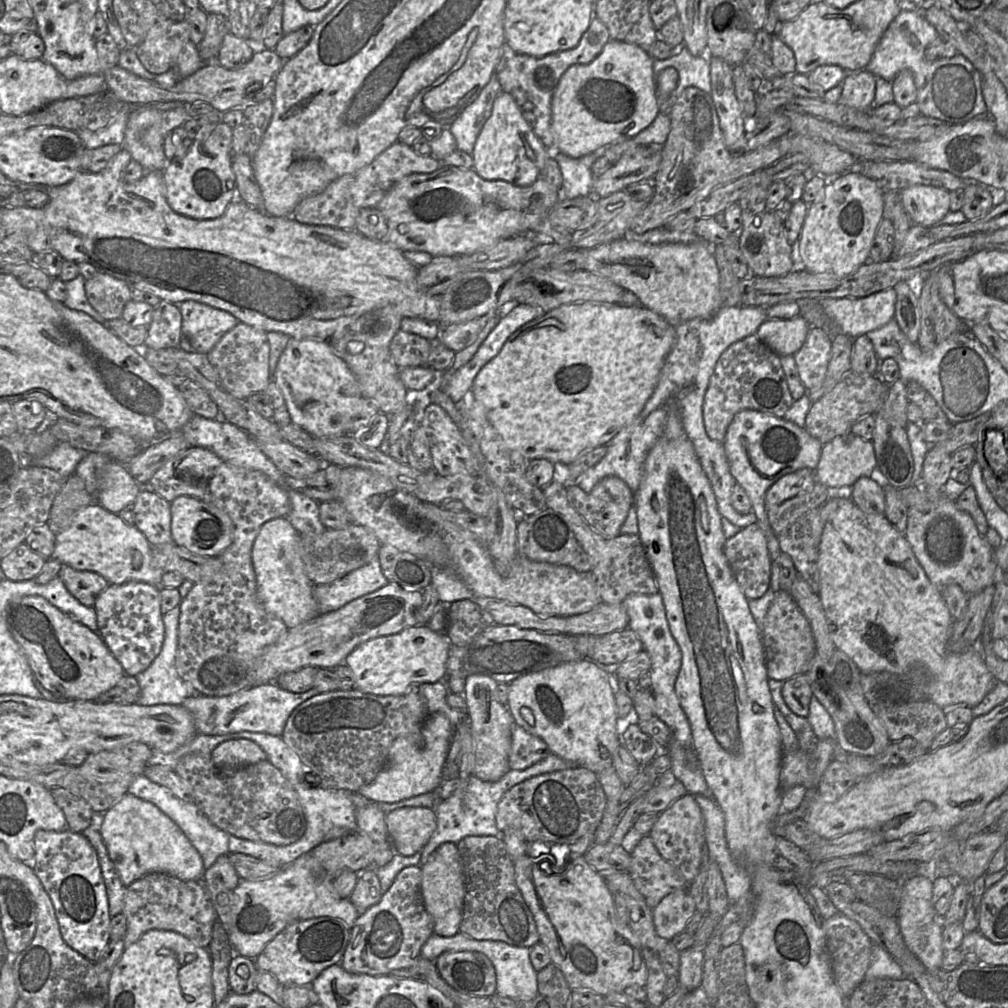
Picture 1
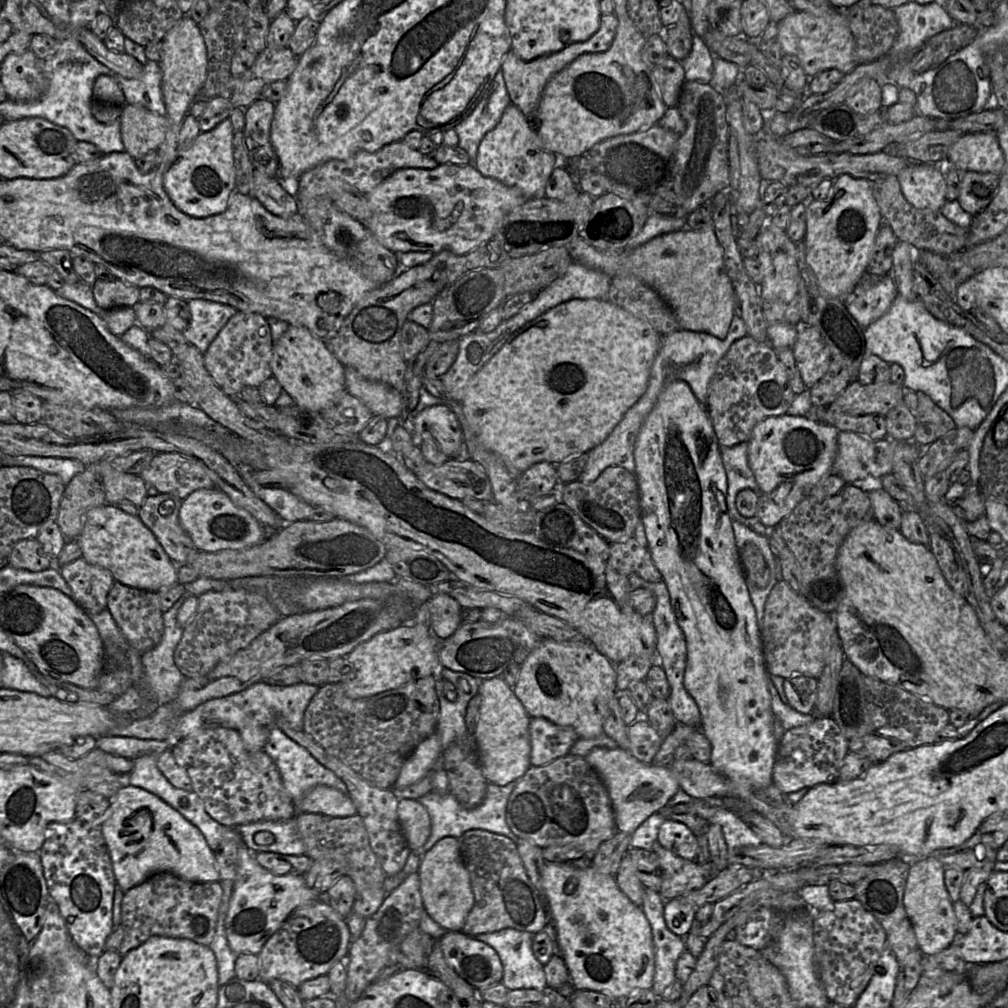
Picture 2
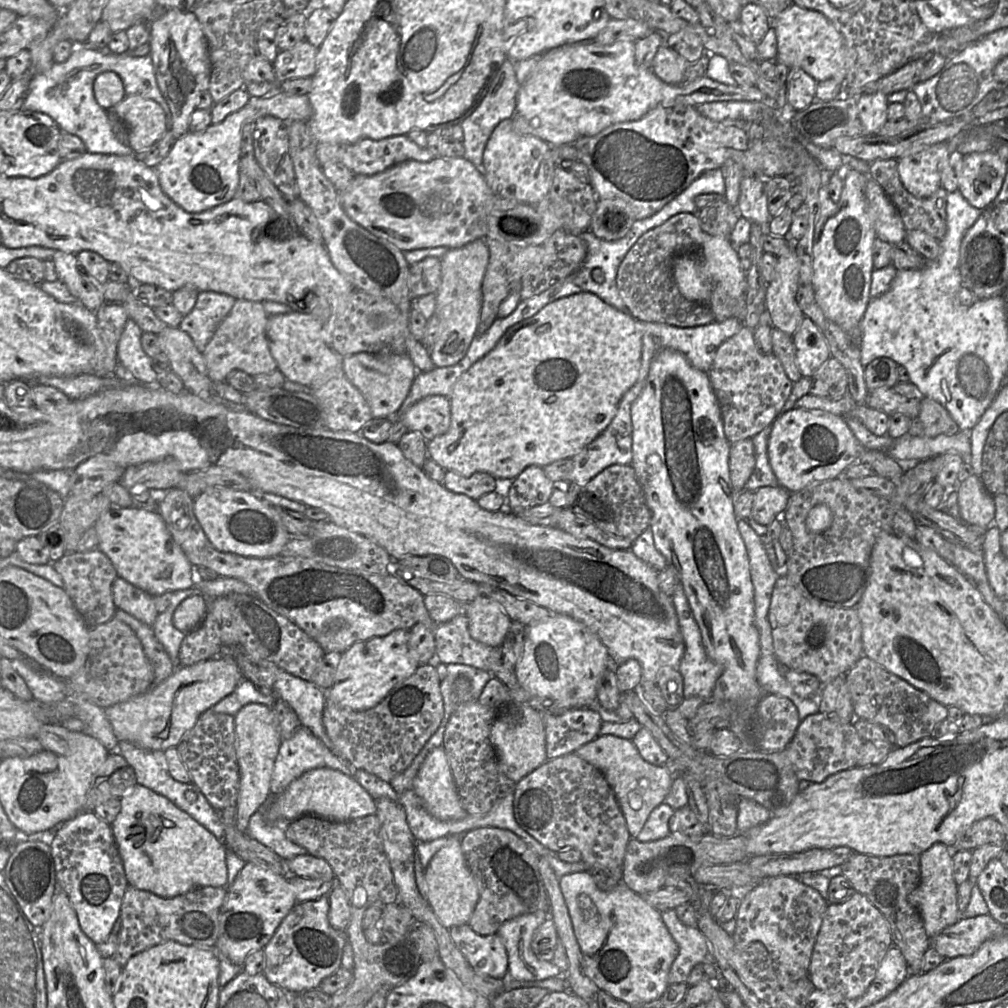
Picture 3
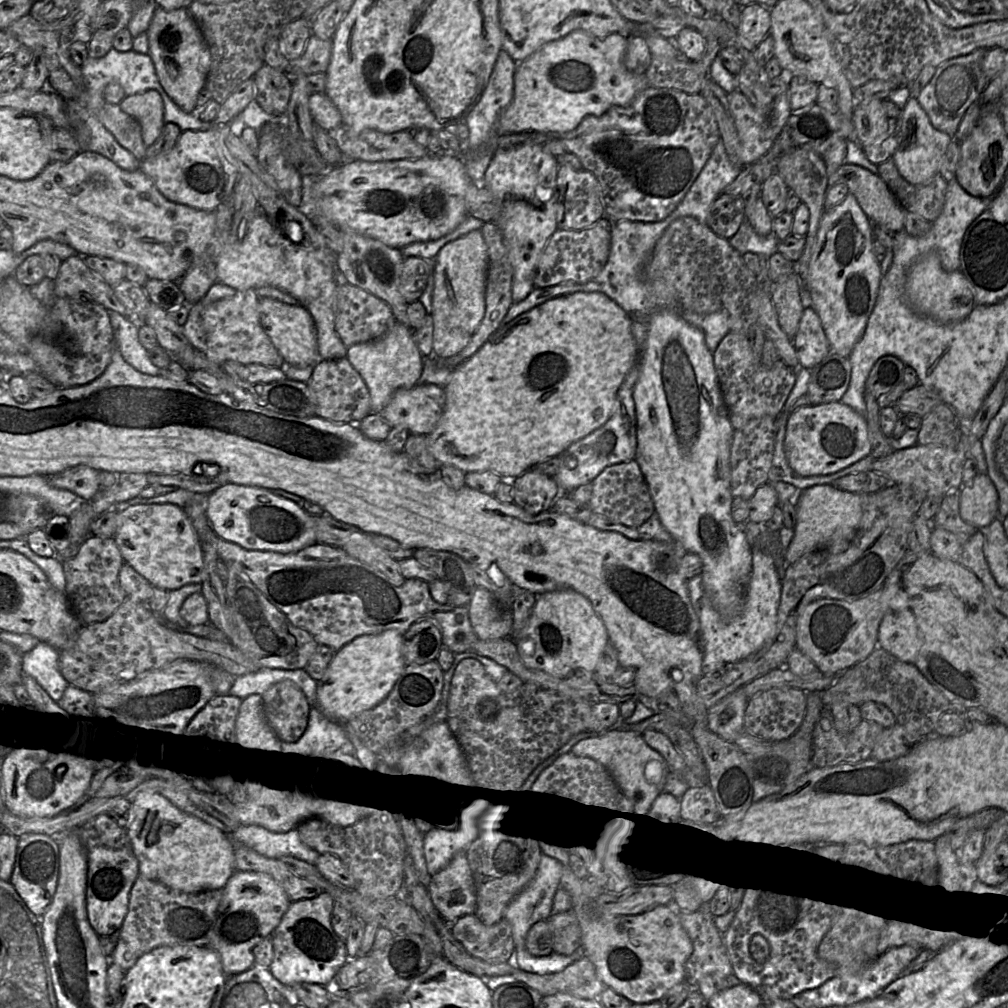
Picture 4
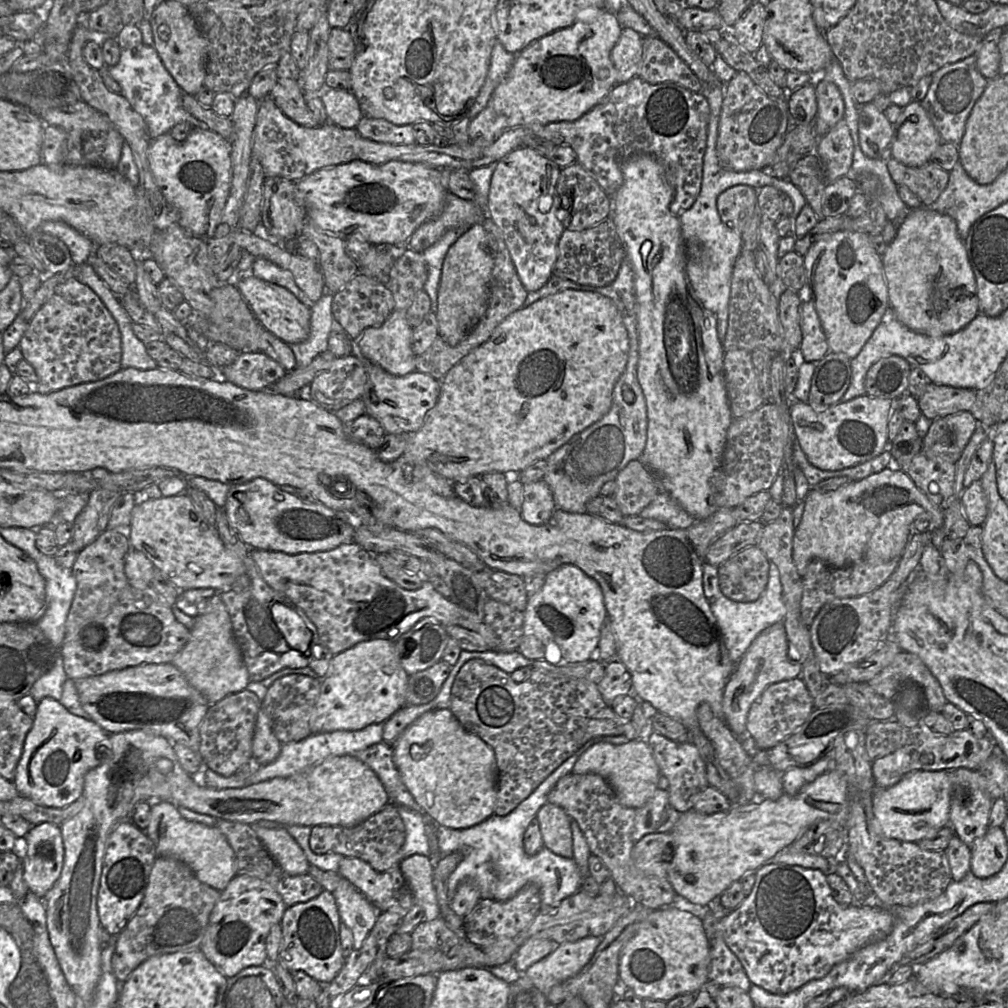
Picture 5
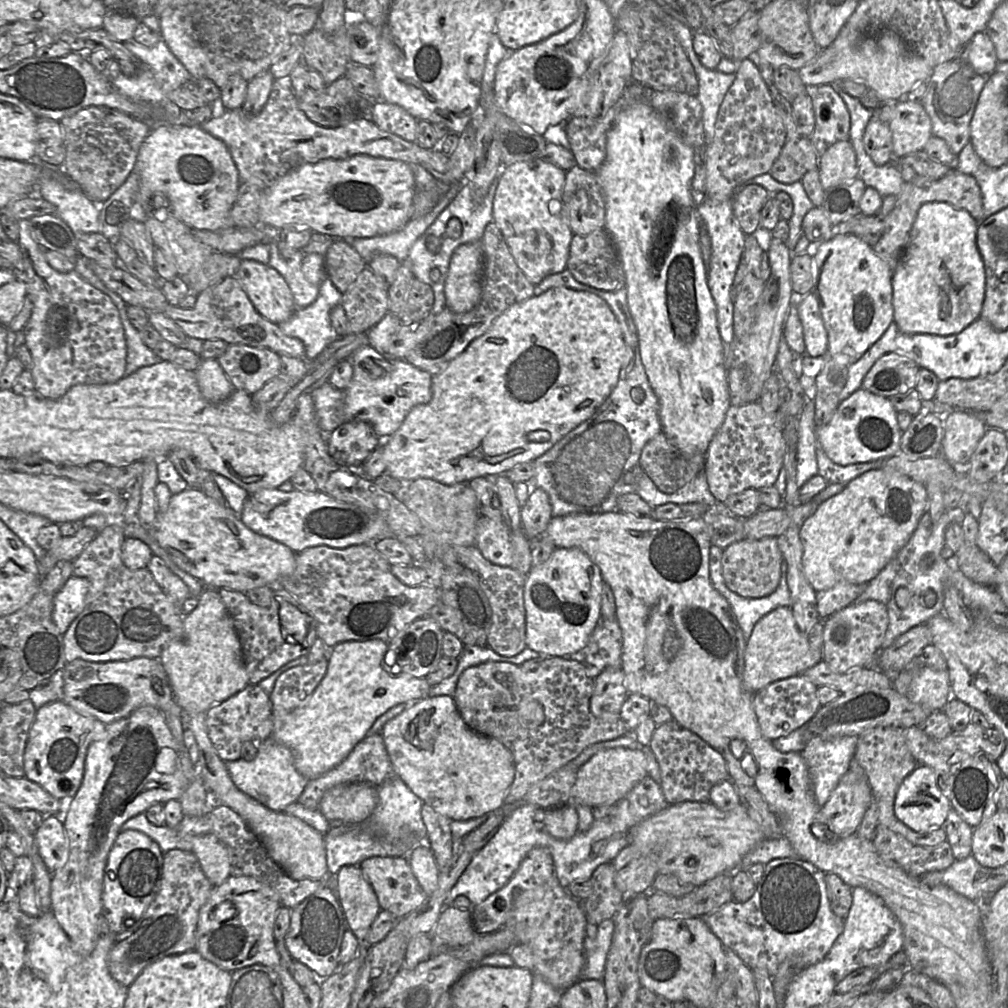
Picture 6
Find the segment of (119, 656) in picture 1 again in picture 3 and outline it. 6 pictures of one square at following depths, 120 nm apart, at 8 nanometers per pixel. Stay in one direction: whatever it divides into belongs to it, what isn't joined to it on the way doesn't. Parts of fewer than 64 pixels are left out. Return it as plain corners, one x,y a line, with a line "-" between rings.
119,576
113,582
112,592
113,601
117,609
123,610
153,627
158,616
153,595

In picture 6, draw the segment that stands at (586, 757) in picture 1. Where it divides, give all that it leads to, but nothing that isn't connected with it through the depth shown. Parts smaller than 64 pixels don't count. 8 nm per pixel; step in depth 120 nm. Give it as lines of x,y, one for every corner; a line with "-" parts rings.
555,548
549,559
533,566
526,576
524,607
527,648
549,656
567,656
584,649
601,620
603,578
600,568
578,548

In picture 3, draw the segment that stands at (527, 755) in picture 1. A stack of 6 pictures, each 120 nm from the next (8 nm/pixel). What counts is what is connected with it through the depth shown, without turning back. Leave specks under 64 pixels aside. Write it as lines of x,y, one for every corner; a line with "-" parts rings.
599,706
567,710
553,715
542,714
547,760
576,752
595,739
603,720

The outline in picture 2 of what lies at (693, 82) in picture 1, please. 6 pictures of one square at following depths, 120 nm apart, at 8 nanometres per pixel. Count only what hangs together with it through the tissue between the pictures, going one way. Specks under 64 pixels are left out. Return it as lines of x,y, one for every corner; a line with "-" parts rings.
693,36
689,55
680,62
685,72
685,82
697,81
709,84
714,71
714,55
703,37

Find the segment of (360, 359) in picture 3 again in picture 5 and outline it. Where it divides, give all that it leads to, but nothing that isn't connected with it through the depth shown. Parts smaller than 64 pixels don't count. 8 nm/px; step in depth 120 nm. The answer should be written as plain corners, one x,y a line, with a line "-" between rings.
394,310
381,326
366,328
355,341
365,358
391,375
405,376
417,371
412,337
406,310

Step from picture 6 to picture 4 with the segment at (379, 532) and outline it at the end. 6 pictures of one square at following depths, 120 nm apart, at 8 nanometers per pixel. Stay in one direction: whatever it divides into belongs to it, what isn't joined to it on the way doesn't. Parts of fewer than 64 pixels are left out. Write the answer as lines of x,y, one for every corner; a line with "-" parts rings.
226,484
208,495
206,516
219,538
247,550
287,554
316,543
313,516
265,488

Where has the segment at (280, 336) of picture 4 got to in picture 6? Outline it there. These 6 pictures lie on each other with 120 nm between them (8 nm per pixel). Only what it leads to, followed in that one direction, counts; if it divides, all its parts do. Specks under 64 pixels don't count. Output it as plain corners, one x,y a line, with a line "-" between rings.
241,260
234,277
256,310
267,320
280,324
297,310
285,278
268,264

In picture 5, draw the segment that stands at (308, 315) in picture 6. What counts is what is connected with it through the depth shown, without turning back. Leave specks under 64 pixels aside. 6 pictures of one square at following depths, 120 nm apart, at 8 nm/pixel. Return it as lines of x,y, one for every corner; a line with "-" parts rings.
325,291
320,299
311,306
310,333
308,338
300,343
291,344
296,359
296,368
307,367
317,356
328,350
328,340
335,328
332,314
333,294

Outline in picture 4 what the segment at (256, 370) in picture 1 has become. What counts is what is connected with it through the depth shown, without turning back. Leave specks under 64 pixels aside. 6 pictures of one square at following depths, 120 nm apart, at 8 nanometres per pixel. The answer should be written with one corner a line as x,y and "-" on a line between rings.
250,288
238,290
232,297
204,306
202,319
207,338
207,350
205,353
209,360
221,366
228,360
237,361
246,366
249,364
262,364
269,367
283,367
286,365
284,358
263,329
258,312
258,301
259,297
256,289

